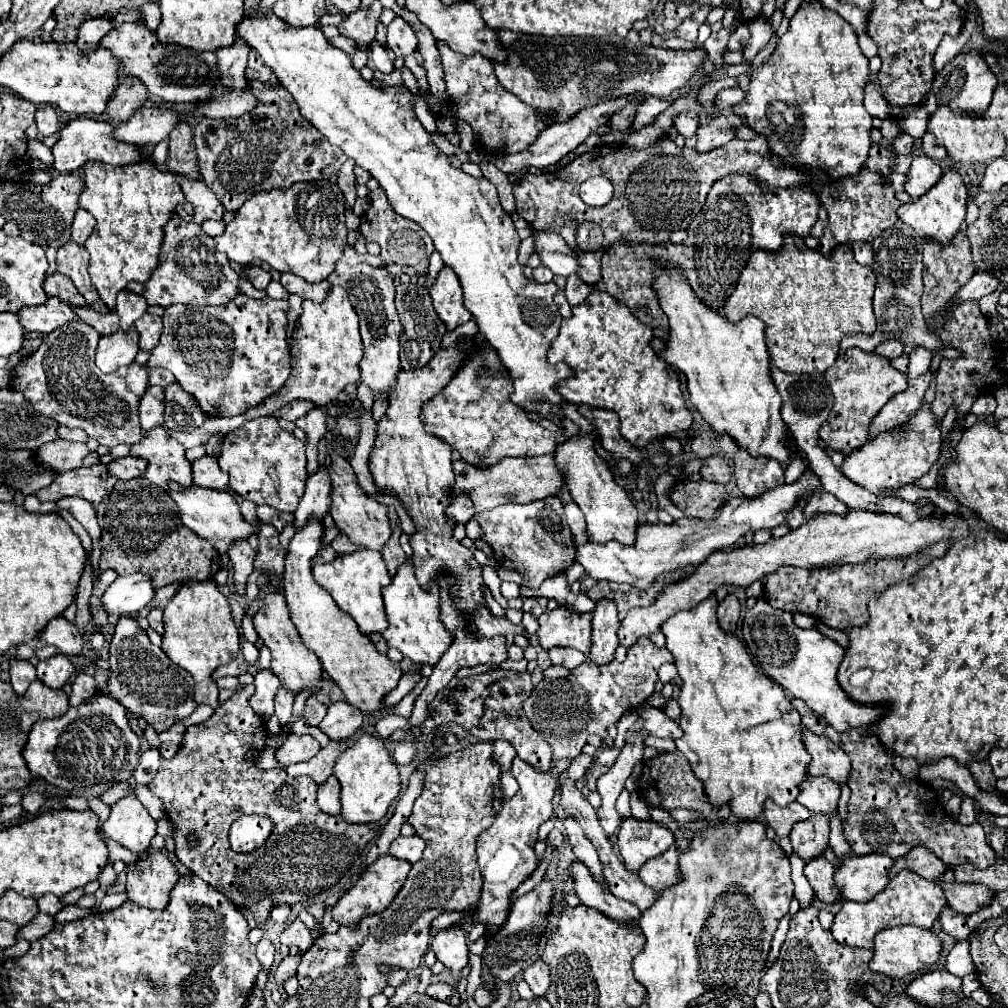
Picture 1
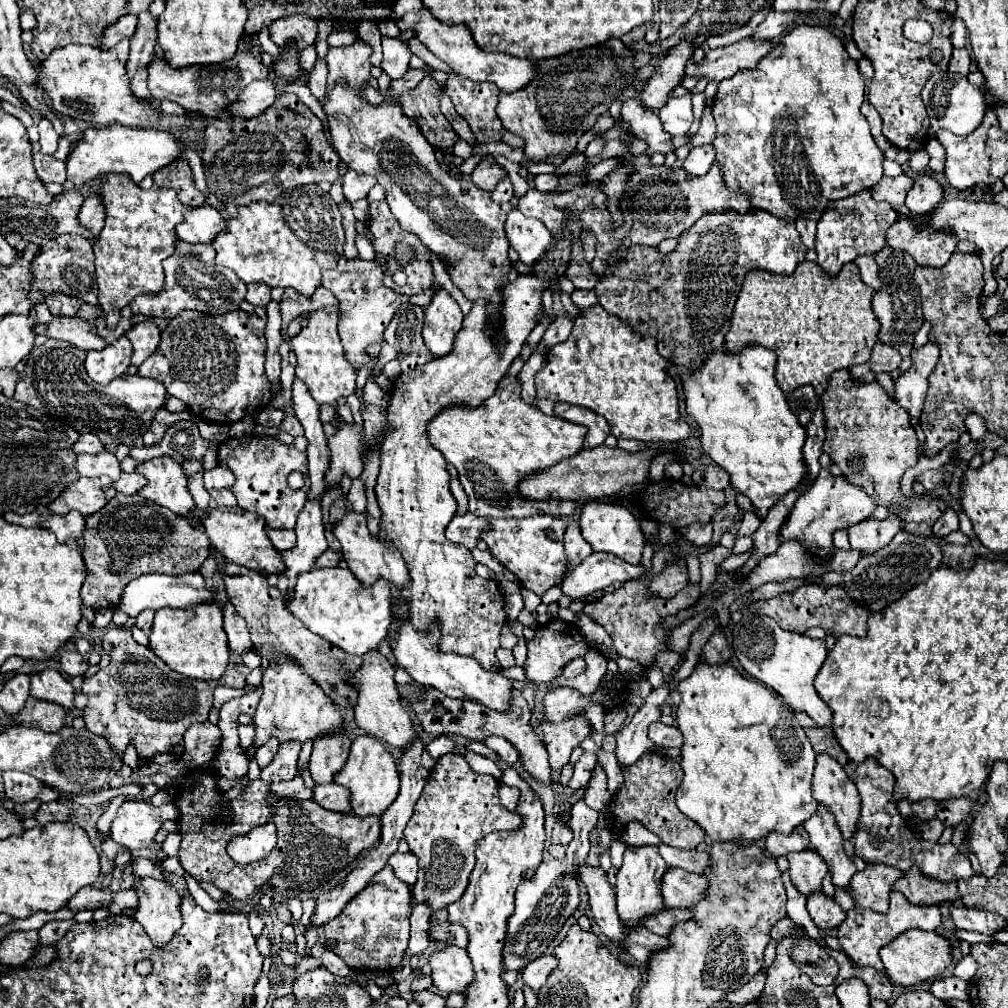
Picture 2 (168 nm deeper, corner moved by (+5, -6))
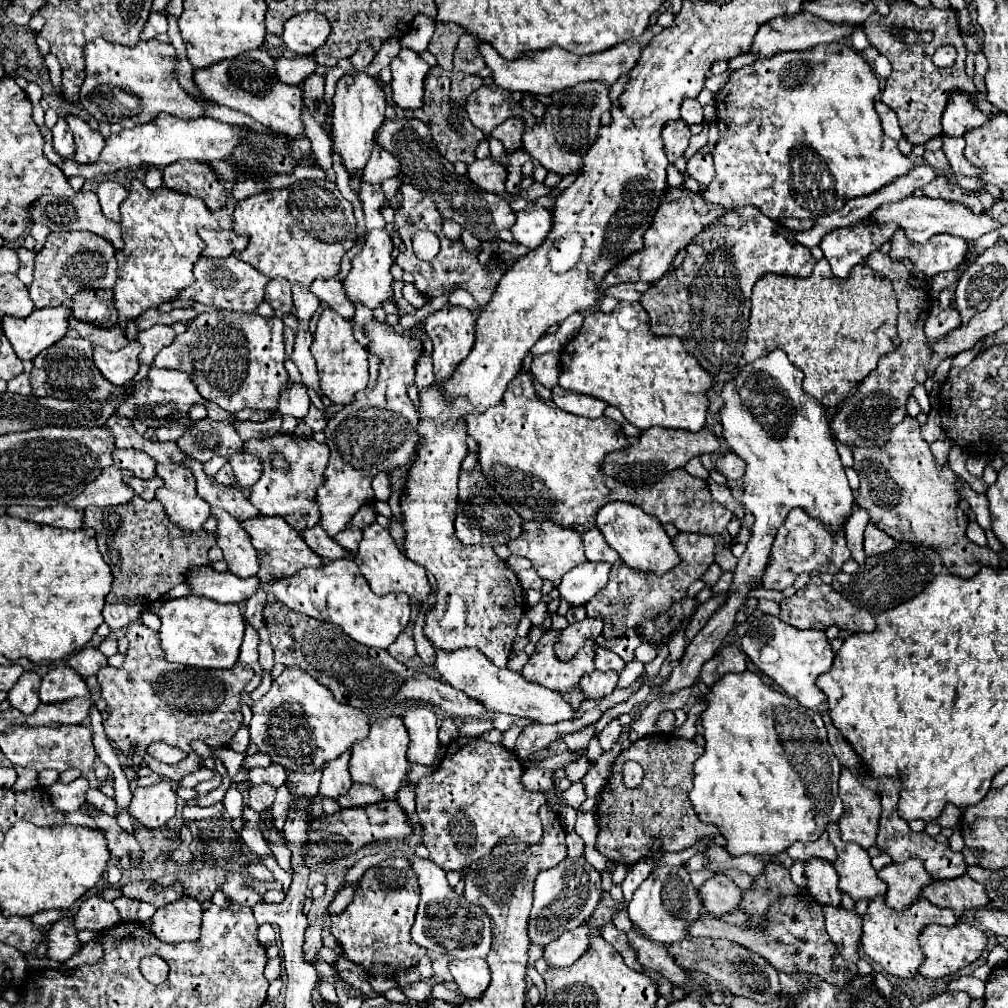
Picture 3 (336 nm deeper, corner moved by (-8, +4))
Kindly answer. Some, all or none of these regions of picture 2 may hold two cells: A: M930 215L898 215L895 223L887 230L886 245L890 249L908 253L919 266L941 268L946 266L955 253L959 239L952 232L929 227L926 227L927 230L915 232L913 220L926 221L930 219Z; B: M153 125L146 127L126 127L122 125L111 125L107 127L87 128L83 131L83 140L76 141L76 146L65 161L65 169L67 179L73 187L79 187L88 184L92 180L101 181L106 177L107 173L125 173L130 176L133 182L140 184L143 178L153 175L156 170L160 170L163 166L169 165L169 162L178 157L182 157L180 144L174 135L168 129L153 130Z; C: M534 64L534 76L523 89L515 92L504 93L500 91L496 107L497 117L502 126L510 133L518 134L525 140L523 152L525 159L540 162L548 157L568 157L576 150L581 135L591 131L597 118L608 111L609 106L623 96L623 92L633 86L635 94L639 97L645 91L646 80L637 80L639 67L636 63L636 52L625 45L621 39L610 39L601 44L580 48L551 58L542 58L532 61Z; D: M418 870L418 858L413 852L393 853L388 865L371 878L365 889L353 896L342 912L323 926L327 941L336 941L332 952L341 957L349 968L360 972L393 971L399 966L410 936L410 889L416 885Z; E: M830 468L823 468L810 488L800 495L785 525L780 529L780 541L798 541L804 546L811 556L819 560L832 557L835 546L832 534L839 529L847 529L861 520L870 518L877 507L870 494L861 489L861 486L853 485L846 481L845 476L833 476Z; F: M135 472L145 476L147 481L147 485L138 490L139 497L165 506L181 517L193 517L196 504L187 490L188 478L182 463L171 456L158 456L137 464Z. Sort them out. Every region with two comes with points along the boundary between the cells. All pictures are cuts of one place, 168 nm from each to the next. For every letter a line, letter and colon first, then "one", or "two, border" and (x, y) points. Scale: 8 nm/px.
A: one
B: one
C: one
D: two, border (387, 865), (397, 876), (410, 888)
E: one
F: one

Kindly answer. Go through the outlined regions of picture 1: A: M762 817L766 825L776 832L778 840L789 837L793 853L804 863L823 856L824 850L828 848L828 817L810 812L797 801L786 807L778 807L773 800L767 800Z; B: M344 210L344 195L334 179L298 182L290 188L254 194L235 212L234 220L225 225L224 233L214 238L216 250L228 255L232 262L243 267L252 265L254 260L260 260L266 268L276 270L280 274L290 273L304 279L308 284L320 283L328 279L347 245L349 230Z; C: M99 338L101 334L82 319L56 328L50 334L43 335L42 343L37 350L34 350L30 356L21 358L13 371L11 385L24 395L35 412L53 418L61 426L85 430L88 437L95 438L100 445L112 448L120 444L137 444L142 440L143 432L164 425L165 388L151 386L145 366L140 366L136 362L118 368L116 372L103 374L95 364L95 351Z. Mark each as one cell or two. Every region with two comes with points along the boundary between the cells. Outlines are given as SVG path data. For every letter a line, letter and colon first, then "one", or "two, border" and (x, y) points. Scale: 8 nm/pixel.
A: two, border (812, 812), (807, 819), (797, 822), (791, 828), (789, 837)
B: one
C: two, border (150, 385), (141, 397), (138, 407), (139, 423), (143, 431)

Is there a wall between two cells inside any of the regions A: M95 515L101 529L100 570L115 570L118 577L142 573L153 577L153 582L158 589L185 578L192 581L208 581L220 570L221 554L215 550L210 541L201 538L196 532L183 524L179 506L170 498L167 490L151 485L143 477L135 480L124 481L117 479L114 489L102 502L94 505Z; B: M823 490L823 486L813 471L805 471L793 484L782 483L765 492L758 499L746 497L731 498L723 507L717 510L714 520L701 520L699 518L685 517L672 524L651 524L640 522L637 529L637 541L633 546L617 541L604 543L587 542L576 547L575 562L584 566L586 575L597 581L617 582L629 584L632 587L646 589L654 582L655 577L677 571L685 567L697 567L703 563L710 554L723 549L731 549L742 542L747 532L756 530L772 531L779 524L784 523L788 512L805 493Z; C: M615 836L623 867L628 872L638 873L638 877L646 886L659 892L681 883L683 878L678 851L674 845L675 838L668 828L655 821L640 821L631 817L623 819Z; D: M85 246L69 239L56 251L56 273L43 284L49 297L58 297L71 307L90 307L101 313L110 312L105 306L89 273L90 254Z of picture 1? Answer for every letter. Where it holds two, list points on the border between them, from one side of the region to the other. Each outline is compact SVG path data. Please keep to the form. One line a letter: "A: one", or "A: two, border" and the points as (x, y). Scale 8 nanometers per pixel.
A: one
B: one
C: two, border (673, 845), (655, 858), (650, 859), (636, 872)
D: two, border (56, 271), (64, 275), (73, 284), (88, 306)

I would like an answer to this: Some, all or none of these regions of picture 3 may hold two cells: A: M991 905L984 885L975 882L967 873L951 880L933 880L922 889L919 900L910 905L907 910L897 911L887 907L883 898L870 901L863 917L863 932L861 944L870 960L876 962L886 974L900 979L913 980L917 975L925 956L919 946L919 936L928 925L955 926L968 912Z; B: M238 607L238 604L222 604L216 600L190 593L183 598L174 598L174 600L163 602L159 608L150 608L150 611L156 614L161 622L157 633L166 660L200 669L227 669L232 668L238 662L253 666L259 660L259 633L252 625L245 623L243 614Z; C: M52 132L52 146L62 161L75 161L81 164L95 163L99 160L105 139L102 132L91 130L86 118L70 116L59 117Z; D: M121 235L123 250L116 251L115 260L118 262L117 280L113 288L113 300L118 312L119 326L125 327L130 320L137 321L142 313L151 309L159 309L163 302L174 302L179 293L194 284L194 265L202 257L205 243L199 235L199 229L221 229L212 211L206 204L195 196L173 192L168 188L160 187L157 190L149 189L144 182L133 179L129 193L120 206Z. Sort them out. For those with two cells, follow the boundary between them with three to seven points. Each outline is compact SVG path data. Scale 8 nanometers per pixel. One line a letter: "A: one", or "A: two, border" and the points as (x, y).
A: two, border (921, 897), (925, 897), (938, 907), (948, 908), (957, 918)
B: two, border (247, 625), (244, 629), (239, 648), (239, 661)
C: two, border (65, 117), (75, 144), (74, 160)
D: one

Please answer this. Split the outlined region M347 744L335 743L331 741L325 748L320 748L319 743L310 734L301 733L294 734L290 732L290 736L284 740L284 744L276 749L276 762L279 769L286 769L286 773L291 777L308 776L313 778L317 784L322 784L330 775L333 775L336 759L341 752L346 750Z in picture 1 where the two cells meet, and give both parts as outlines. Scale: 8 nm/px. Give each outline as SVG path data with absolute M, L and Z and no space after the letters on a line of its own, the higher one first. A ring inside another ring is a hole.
M290 732L284 744L276 749L276 762L279 769L286 769L290 765L310 760L320 749L318 741L310 734Z
M331 741L325 748L312 756L310 760L293 764L286 768L286 773L291 777L308 776L317 784L322 784L330 775L333 775L336 759L341 752L346 750L347 744Z

